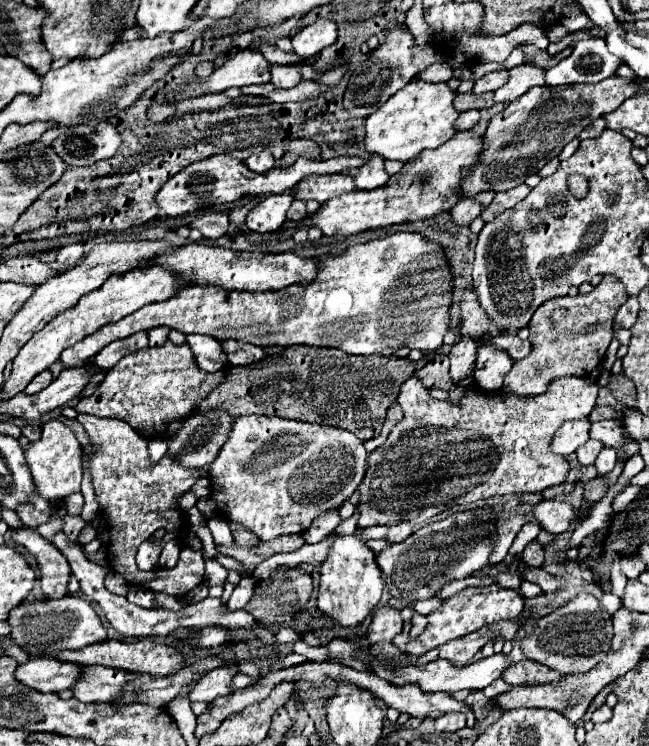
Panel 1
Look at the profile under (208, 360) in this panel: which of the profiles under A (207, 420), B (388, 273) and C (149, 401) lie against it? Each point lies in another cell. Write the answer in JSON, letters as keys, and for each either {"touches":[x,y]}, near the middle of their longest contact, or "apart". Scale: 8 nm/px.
{"A":"apart","B":{"touches":[205,335]},"C":{"touches":[198,363]}}

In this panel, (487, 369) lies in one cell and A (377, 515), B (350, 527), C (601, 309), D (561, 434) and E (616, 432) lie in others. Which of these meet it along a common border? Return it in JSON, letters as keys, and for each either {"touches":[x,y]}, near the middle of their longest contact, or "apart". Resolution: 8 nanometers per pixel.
{"A":{"touches":[485,390]},"B":"apart","C":{"touches":[506,373]},"D":"apart","E":"apart"}

